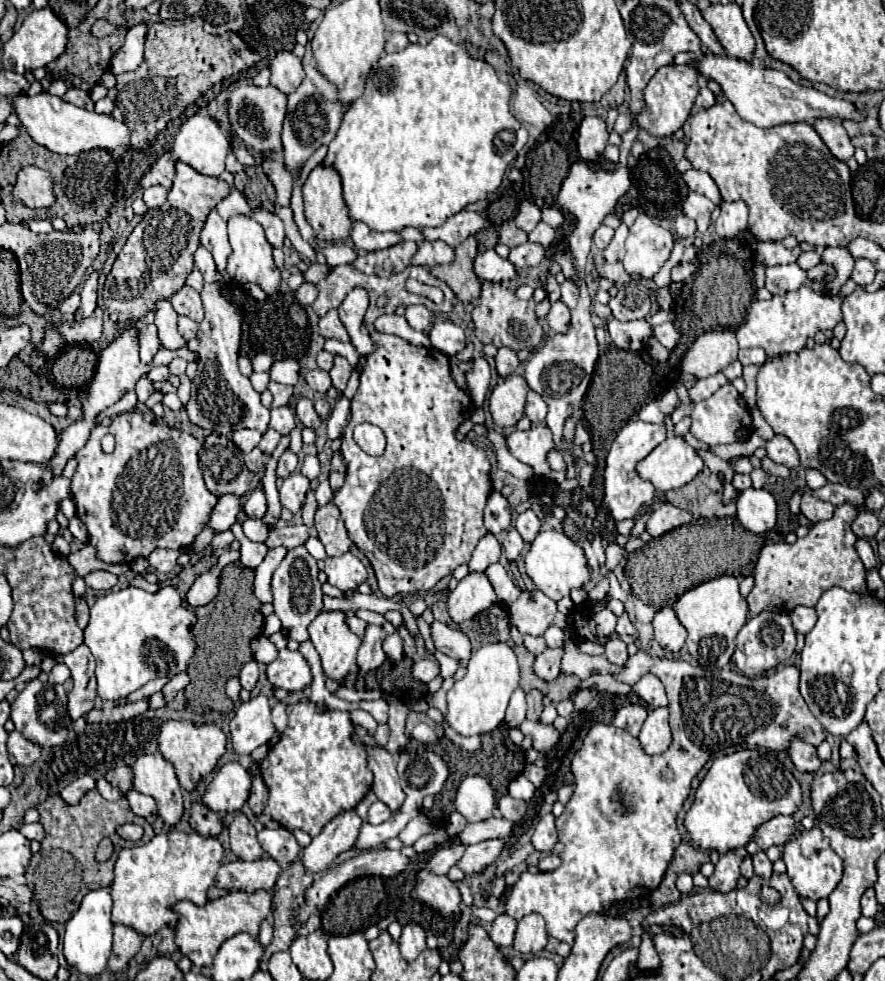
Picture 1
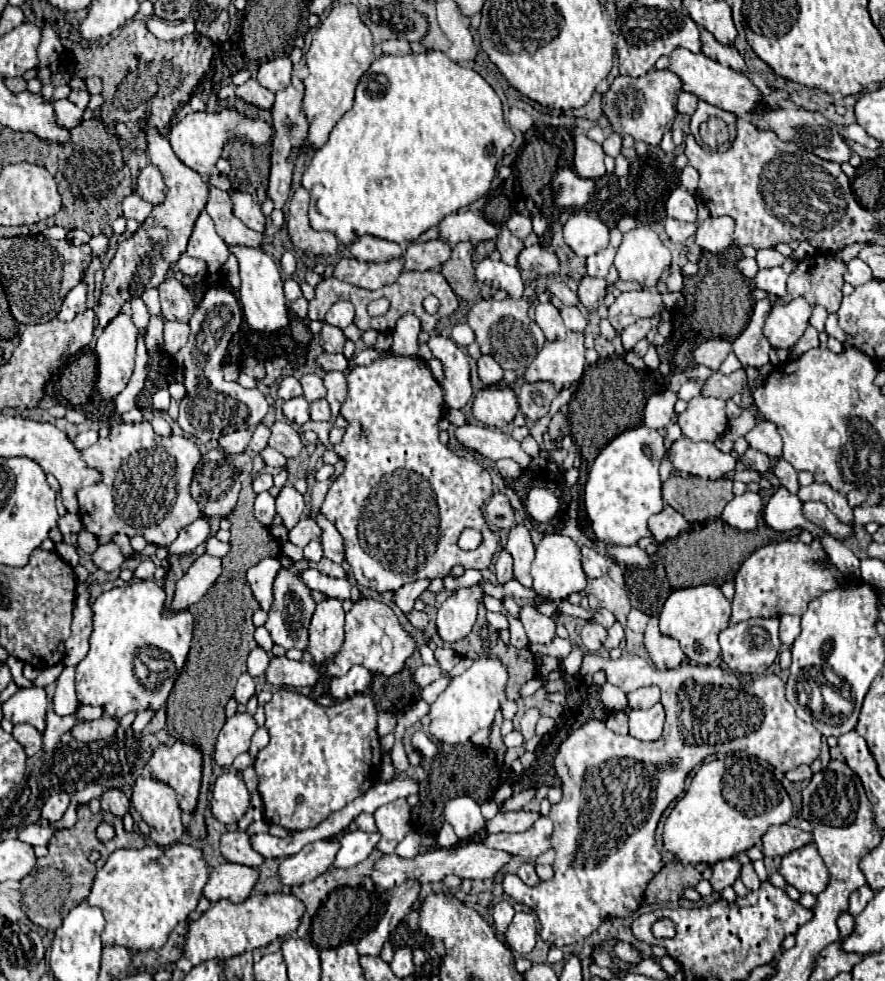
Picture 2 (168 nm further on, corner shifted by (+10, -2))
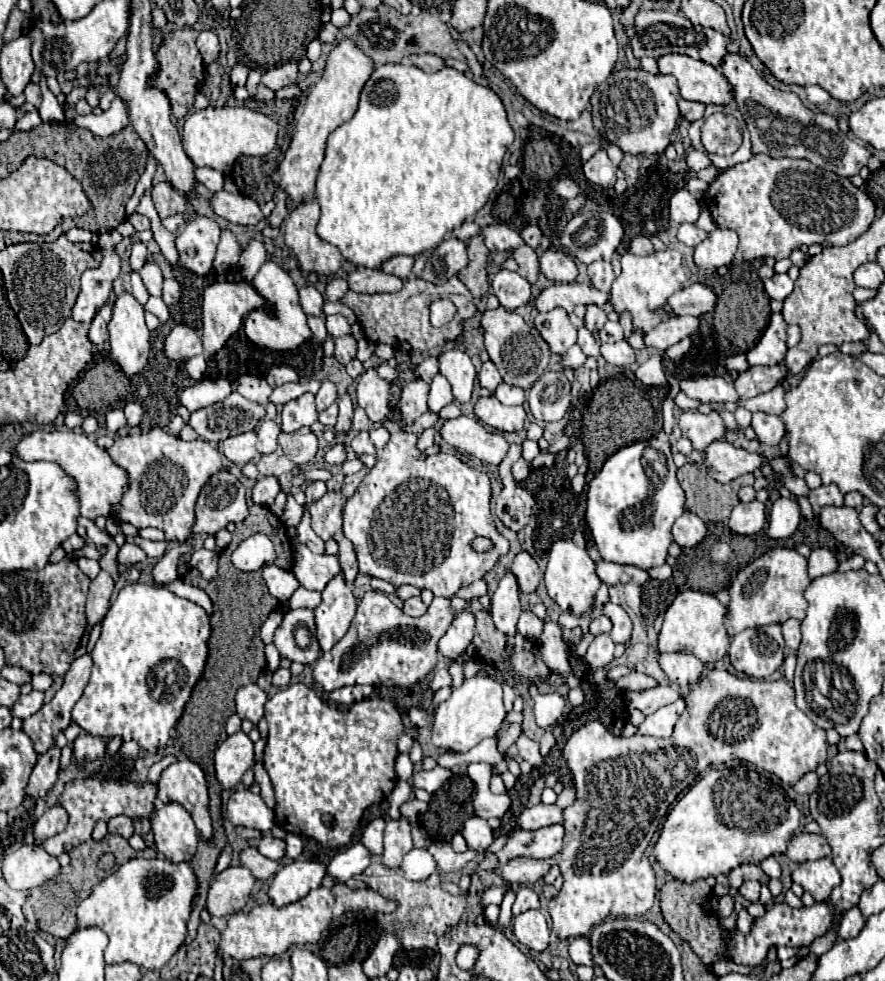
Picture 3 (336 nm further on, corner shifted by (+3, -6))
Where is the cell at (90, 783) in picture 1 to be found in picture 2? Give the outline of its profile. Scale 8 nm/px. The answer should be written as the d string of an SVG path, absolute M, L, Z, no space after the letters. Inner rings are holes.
M67 793L51 795L51 797L45 801L43 809L41 809L41 817L47 819L49 823L55 823L55 821L59 821L59 819L63 817L63 813L67 811L67 807L69 807L69 795L67 795Z

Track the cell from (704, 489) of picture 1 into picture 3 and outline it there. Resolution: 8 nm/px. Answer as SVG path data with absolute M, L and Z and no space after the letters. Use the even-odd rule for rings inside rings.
M684 465L678 469L678 481L686 493L686 509L690 513L706 523L726 523L730 511L740 502L737 495L740 487L754 484L755 477L748 473L722 485L710 479L702 465Z

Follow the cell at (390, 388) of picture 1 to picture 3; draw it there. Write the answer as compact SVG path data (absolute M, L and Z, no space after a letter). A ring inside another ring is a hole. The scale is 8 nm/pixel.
M368 369L358 377L358 389L356 389L358 407L366 411L370 421L382 423L382 427L390 431L390 441L382 451L374 449L374 445L368 439L362 439L362 435L354 437L350 443L350 449L354 453L376 455L376 465L368 469L366 477L360 483L360 489L342 507L344 535L354 543L362 575L378 577L392 585L414 585L418 589L430 589L436 597L452 597L462 585L482 579L488 571L496 567L500 557L508 553L508 539L502 533L498 533L494 519L490 515L492 485L488 475L484 471L466 465L454 455L428 455L420 459L422 451L416 447L420 435L406 433L406 427L428 411L426 401L430 393L430 383L420 377L414 377L412 381L404 383L400 387L400 397L396 405L390 405L390 387L392 383L380 379L376 369ZM392 411L396 411L398 421L388 419ZM476 535L490 537L494 541L494 549L490 549L488 553L474 553L470 549L470 541Z

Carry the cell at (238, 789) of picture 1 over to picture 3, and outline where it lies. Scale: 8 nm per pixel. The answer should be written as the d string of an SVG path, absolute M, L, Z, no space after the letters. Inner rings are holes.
M250 789L232 791L228 801L228 819L232 825L252 827L258 831L270 831L274 827L272 809Z

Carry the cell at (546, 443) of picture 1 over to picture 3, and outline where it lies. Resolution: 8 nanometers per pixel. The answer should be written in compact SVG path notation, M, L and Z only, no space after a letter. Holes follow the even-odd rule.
M466 415L444 421L440 435L446 443L478 457L482 463L500 465L508 453L508 441L498 431L486 431L476 419Z

